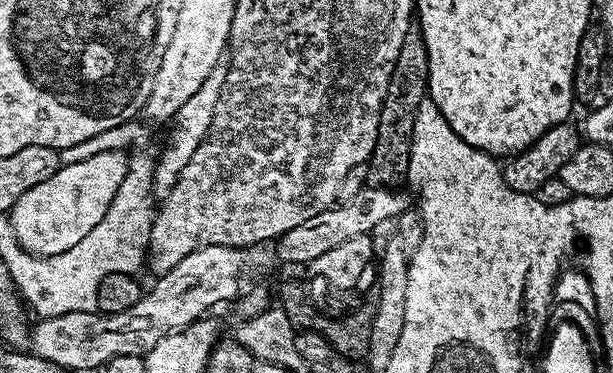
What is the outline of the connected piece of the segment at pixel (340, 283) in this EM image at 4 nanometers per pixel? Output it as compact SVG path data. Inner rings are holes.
M370 236L345 239L345 243L333 247L333 251L325 251L325 255L317 255L317 259L307 262L305 292L320 313L346 315L364 304L366 297L363 296L372 292L377 281L377 249L375 253L371 240Z

